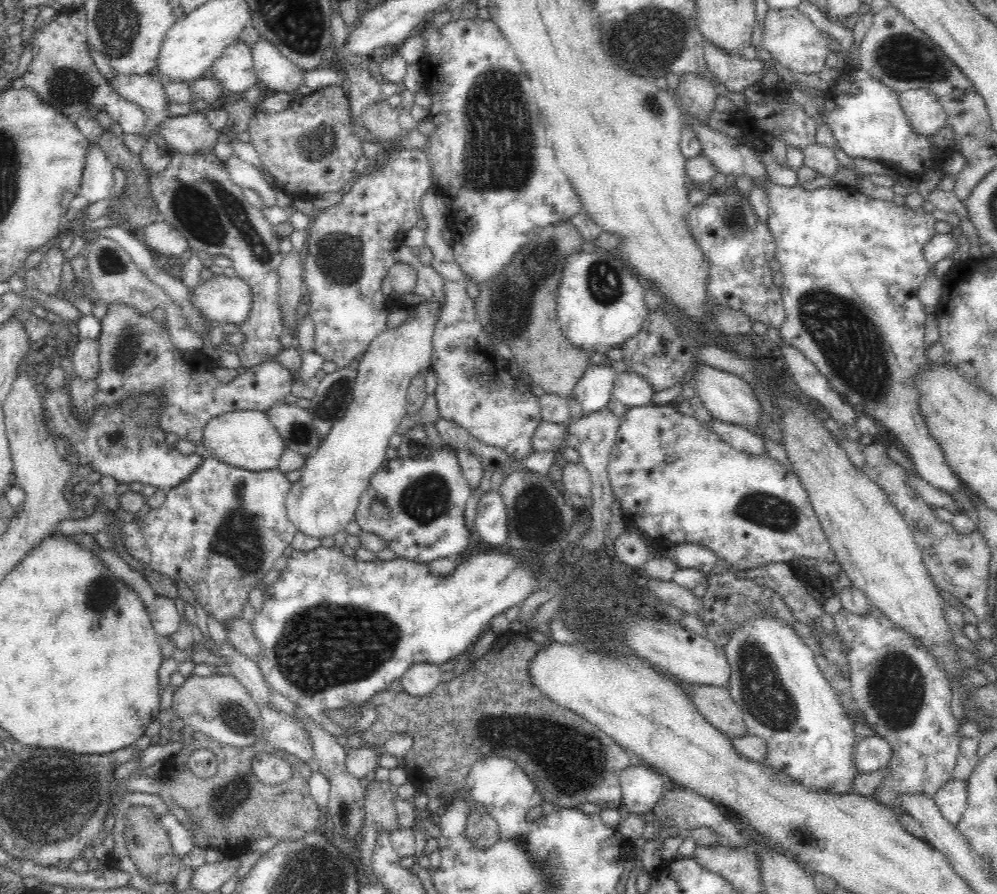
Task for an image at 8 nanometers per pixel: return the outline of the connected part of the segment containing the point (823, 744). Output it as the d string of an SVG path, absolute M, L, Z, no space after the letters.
M762 612L760 616L752 614L734 626L723 651L726 663L730 665L726 688L742 711L747 734L760 737L766 742L768 758L764 763L810 789L824 789L836 794L854 793L852 780L857 771L852 764L855 742L852 719L821 673L813 650L806 646L796 631L787 622L767 612Z

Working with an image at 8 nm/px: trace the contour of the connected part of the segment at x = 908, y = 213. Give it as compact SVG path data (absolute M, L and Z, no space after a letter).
M682 112L682 122L683 127L696 131L701 154L710 159L714 171L726 177L748 176L752 187L766 189L766 198L770 201L767 227L774 237L775 259L780 263L780 273L784 277L781 298L786 318L779 328L782 340L801 350L820 374L828 379L832 390L848 402L858 415L872 417L885 430L892 430L904 444L904 449L908 449L907 456L920 477L959 500L973 516L974 505L970 497L960 491L958 477L928 430L926 419L920 411L920 393L915 384L917 374L924 365L930 364L923 346L927 313L918 292L932 271L924 256L925 244L936 234L937 220L932 213L924 211L924 208L912 210L906 205L897 206L893 200L871 198L855 188L834 184L813 190L804 190L798 184L793 187L774 184L759 153L752 147L740 144L687 112Z

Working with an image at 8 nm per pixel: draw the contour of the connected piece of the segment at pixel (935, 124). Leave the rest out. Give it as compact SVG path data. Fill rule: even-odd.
M925 88L899 92L899 103L914 132L934 135L947 124L947 114L934 92Z

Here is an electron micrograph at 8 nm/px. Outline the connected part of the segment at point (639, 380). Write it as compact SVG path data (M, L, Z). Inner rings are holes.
M622 371L616 373L611 399L624 404L627 408L647 406L653 403L654 392L656 391L649 382L640 375Z

